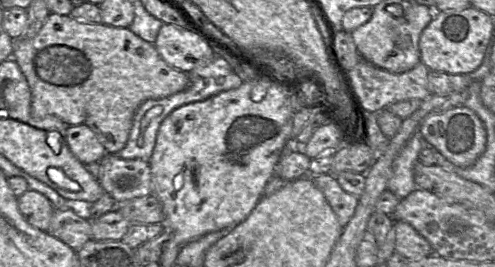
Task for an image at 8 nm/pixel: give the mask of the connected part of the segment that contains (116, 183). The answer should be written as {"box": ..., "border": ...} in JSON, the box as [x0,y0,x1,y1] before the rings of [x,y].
{"box":[98,153,152,204],"border":[[[106,153],[100,164],[98,181],[116,204],[152,194],[149,162],[141,159],[123,159]]]}

